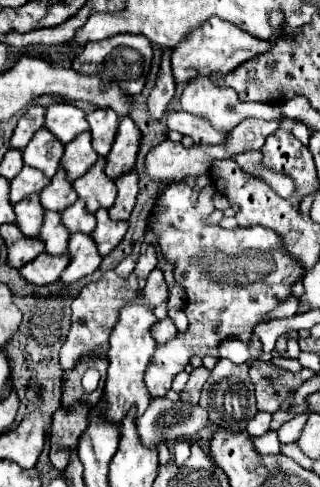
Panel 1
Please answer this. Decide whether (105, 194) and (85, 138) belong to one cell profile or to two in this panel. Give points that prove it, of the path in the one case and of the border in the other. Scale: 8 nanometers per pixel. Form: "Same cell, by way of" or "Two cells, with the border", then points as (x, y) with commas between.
Two cells, with the border (73, 183), (77, 178), (81, 178), (83, 174), (86, 174), (91, 169), (91, 166), (94, 166), (95, 162), (100, 157)

